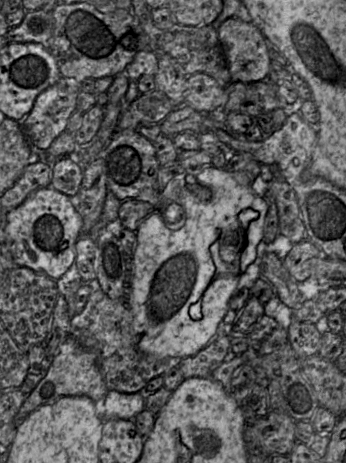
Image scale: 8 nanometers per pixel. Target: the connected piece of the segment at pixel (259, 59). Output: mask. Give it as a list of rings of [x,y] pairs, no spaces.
[[[231,17],[220,24],[217,32],[233,81],[268,80],[269,42],[255,24]]]

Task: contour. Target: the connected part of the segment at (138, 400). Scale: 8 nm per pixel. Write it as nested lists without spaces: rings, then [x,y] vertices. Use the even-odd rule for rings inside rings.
[[[108,391],[99,409],[103,419],[134,420],[140,412],[146,409],[146,394]]]

